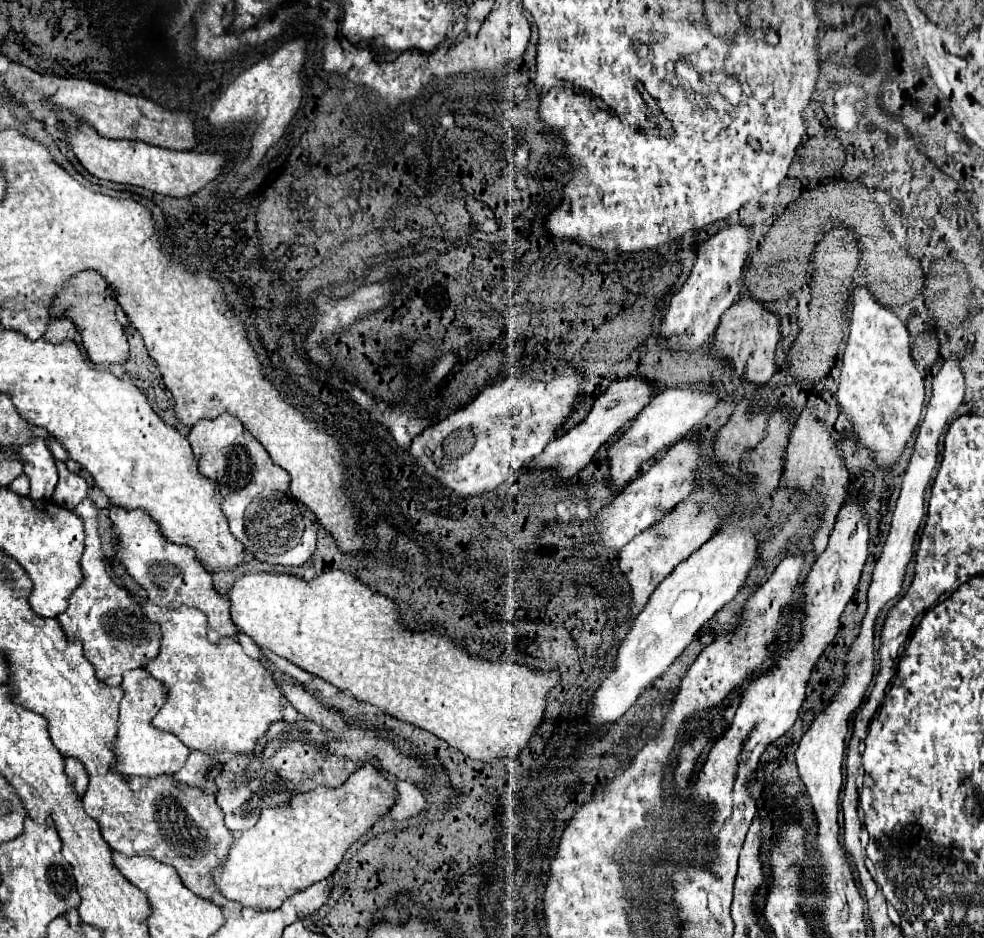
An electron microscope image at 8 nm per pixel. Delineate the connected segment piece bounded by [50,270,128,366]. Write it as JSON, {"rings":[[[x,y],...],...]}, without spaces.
{"rings":[[[80,272],[76,274],[64,288],[64,292],[54,300],[50,314],[52,316],[66,316],[70,318],[76,328],[82,334],[82,342],[84,348],[88,352],[88,358],[94,364],[124,364],[128,360],[128,340],[126,340],[126,332],[124,326],[118,320],[118,302],[112,300],[110,296],[104,294],[102,288],[94,286],[94,284],[104,284],[104,280],[98,276],[98,272]]]}

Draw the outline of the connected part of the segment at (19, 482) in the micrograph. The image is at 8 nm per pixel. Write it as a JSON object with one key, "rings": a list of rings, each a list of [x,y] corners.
{"rings":[[[22,474],[22,476],[18,476],[16,480],[14,480],[14,484],[12,486],[8,486],[12,492],[16,490],[18,494],[22,494],[22,496],[28,496],[30,494],[30,480],[28,480],[28,476],[26,474]]]}

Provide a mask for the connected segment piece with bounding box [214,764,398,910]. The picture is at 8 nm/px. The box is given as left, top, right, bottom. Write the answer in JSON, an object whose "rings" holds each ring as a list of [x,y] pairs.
{"rings":[[[366,764],[358,768],[338,788],[314,788],[312,792],[292,796],[288,804],[264,808],[256,826],[236,834],[228,860],[224,862],[222,870],[214,872],[214,882],[228,900],[236,900],[242,906],[250,906],[256,910],[278,908],[282,900],[292,896],[292,892],[308,888],[308,884],[328,878],[342,862],[346,850],[352,844],[356,844],[378,822],[380,816],[392,810],[392,806],[396,804],[396,794],[396,786],[384,776],[380,776],[380,772],[374,766]]]}

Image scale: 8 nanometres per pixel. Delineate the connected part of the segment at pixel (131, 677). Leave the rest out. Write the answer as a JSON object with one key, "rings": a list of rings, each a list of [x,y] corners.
{"rings":[[[144,668],[126,672],[122,680],[122,688],[124,688],[124,698],[120,702],[116,766],[112,770],[126,776],[158,776],[158,774],[178,772],[184,766],[190,750],[174,734],[152,726],[152,718],[168,698],[168,688],[156,678],[152,678]]]}

